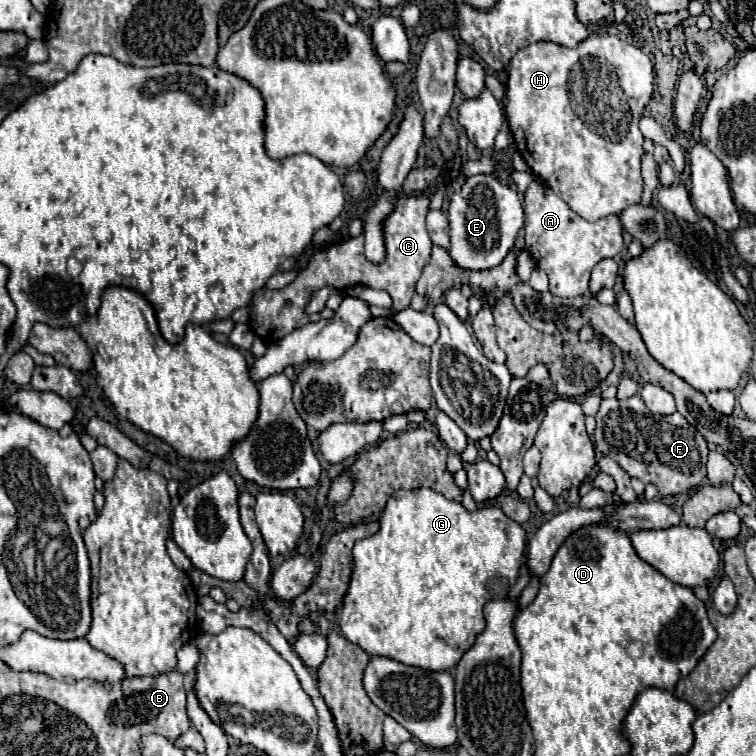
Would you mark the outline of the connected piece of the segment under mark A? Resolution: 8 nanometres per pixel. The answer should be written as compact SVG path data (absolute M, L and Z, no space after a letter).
M533 182L525 192L525 248L533 256L533 260L545 268L549 276L549 290L561 298L569 296L583 296L589 290L589 274L597 262L603 258L617 256L623 244L623 226L619 216L605 216L597 222L587 222L579 214L575 214L567 202L563 202L547 184Z

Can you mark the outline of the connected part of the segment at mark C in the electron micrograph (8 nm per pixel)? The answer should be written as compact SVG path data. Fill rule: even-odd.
M401 196L395 204L393 214L385 222L385 246L387 246L387 260L379 266L369 264L363 256L363 236L349 238L339 244L331 244L323 252L315 252L309 260L309 266L303 268L297 278L281 290L259 290L253 296L253 312L251 322L273 322L273 338L279 338L277 328L281 326L281 338L301 328L309 322L307 318L307 304L313 294L323 286L335 286L337 290L345 290L349 286L369 286L381 288L389 292L393 298L393 308L399 312L409 306L411 296L415 294L415 282L421 276L423 266L431 258L431 238L425 228L425 214L429 210L427 196Z

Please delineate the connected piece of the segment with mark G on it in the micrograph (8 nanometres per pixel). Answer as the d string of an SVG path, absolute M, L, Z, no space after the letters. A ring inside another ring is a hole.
M419 488L419 490L397 490L393 492L393 496L387 502L387 508L381 514L379 520L381 528L377 534L359 540L353 548L353 576L351 576L351 584L349 584L349 592L345 596L345 604L341 608L339 616L339 626L345 634L347 640L351 640L353 644L361 646L367 654L371 656L389 656L401 664L409 664L409 666L417 666L423 670L431 670L431 672L443 672L443 670L451 670L457 666L457 662L461 660L461 656L465 654L465 648L469 648L469 644L473 644L475 636L479 632L483 632L485 628L485 618L483 618L483 606L491 600L503 600L509 594L509 588L517 582L519 578L519 570L521 570L521 562L523 562L523 554L525 554L525 530L521 524L517 524L515 520L511 520L509 516L503 514L503 510L499 506L487 506L487 508L479 508L475 512L469 512L463 508L463 504L445 498L439 492L433 492L429 488Z

